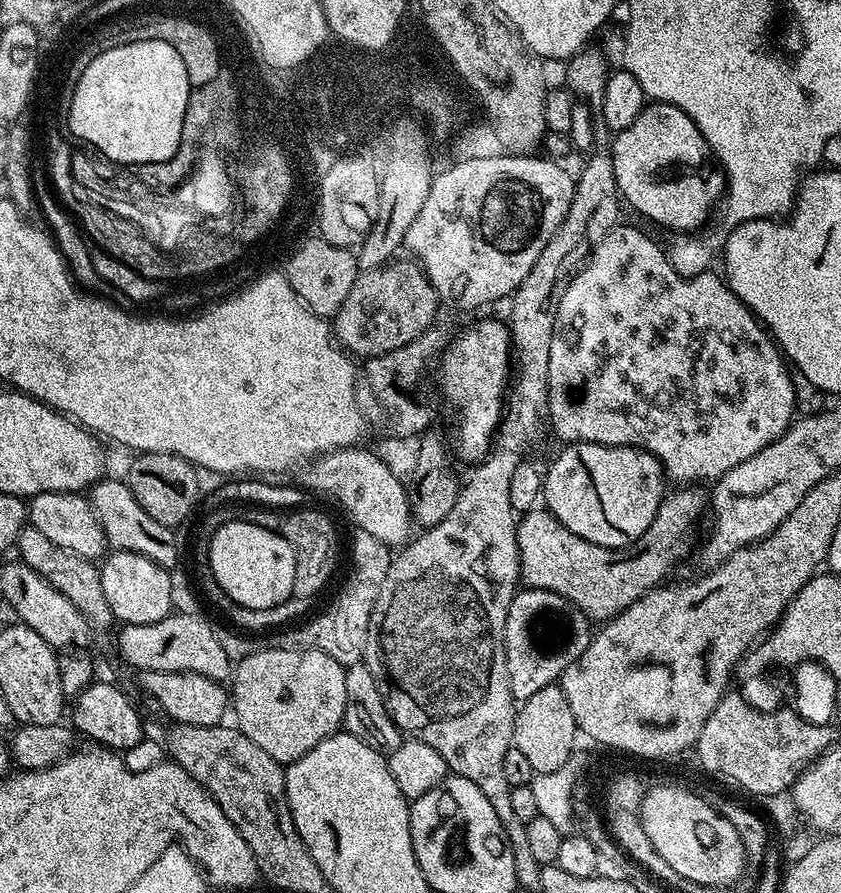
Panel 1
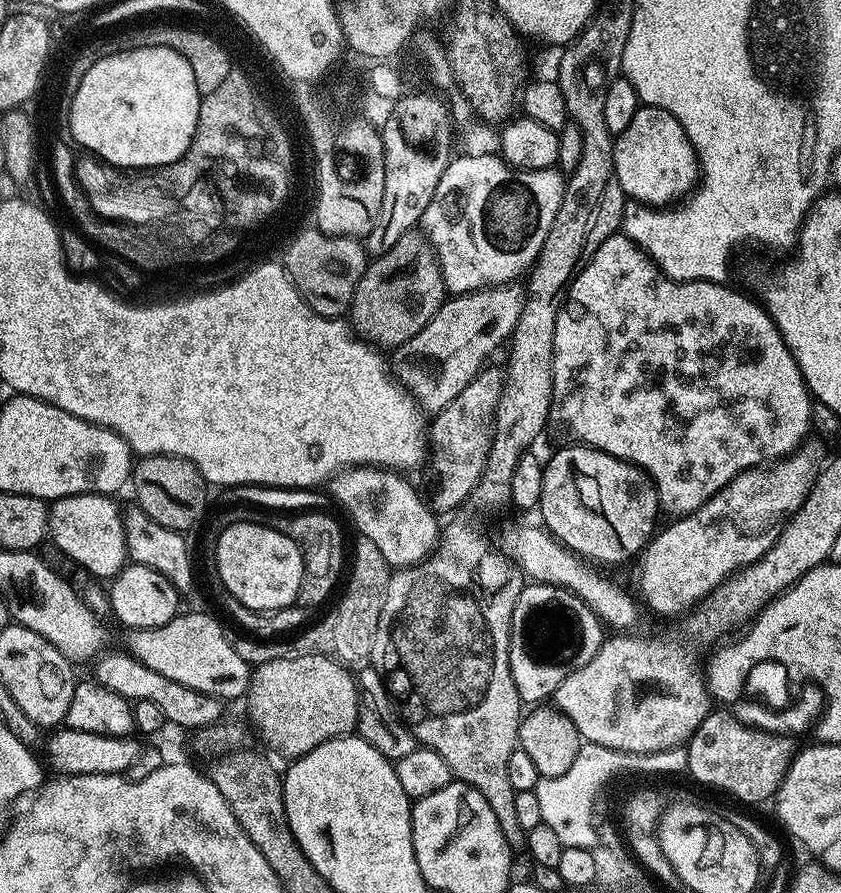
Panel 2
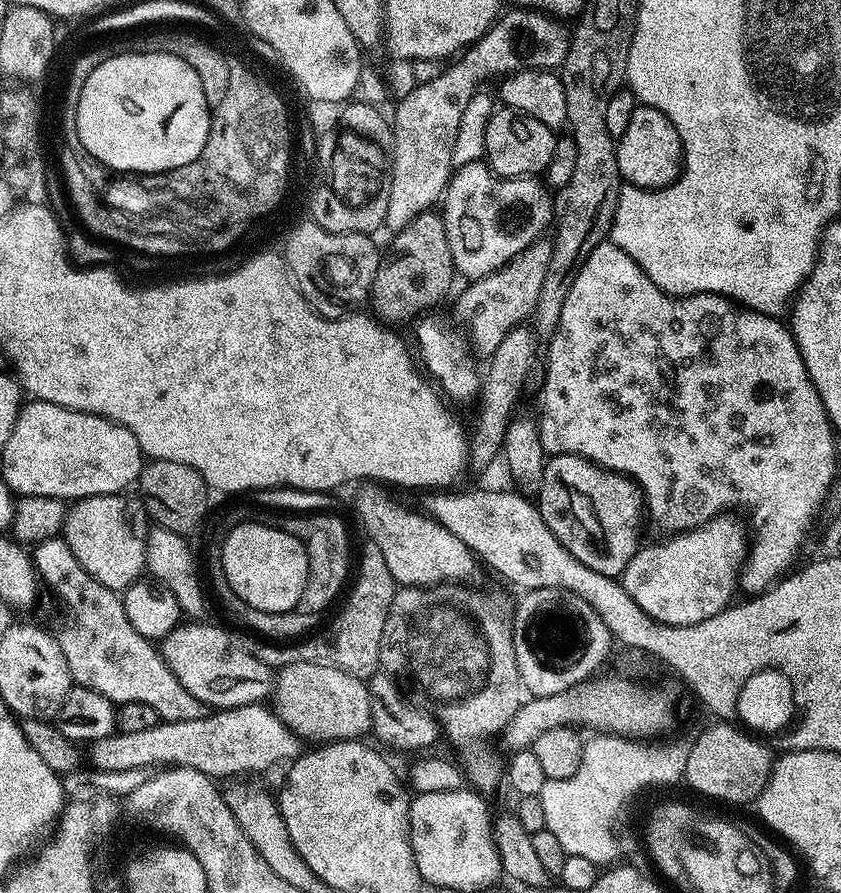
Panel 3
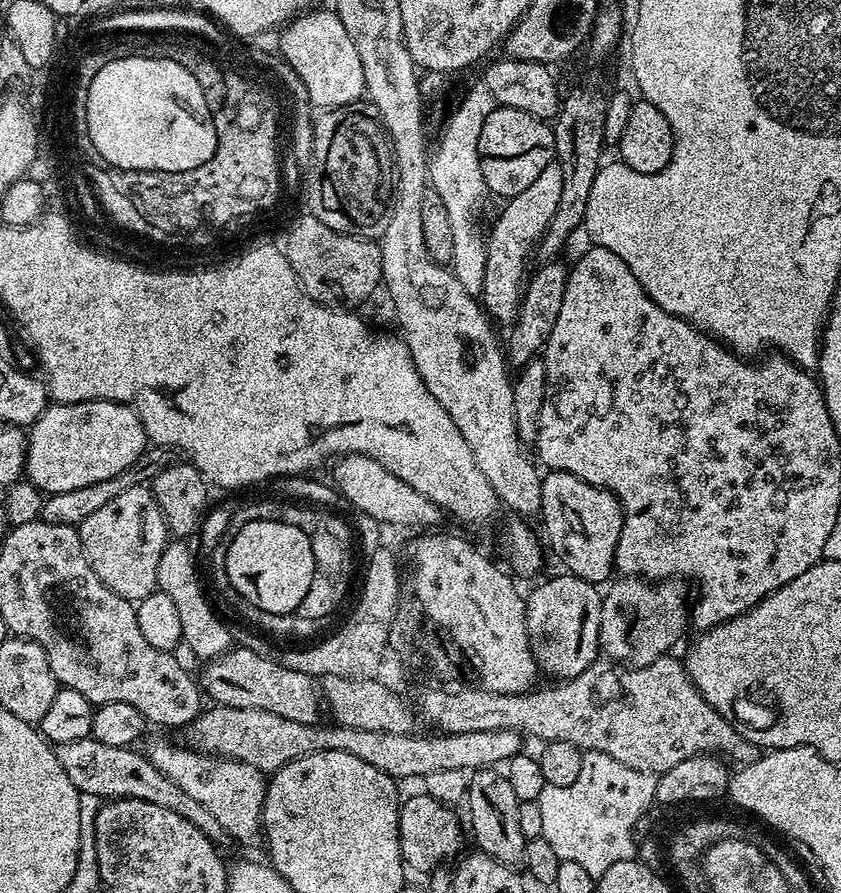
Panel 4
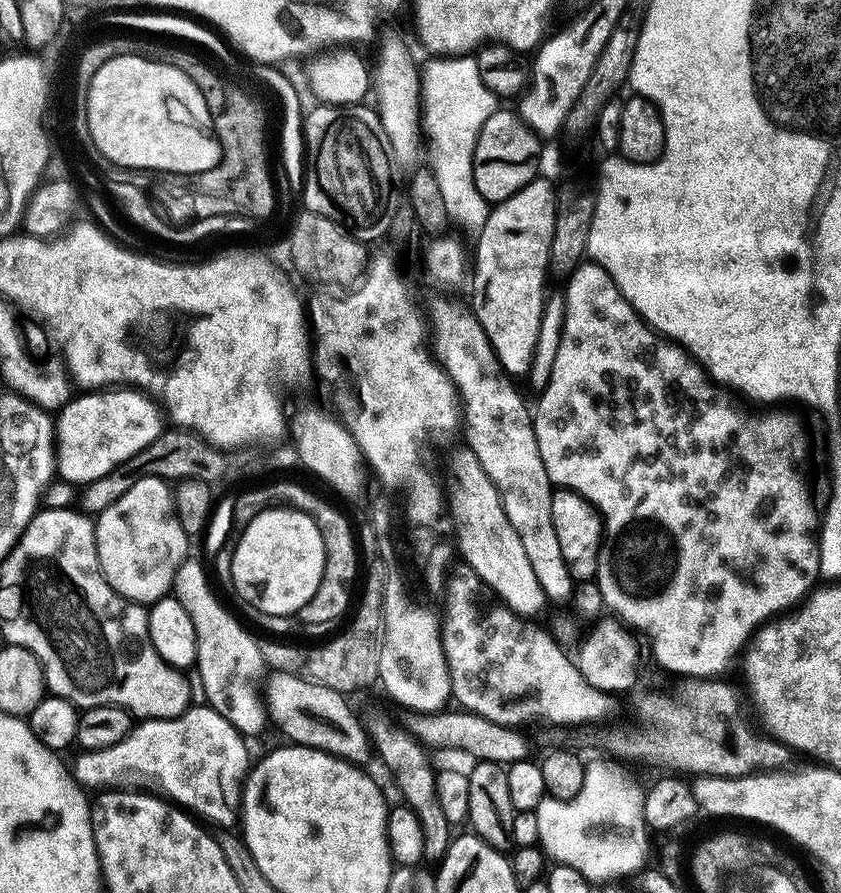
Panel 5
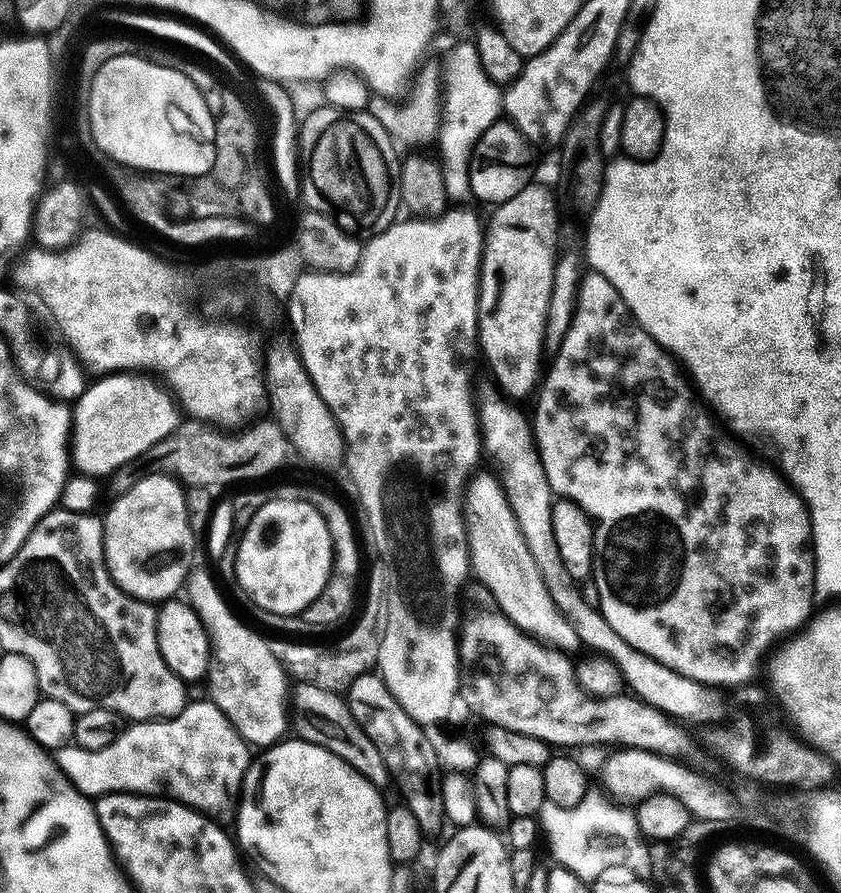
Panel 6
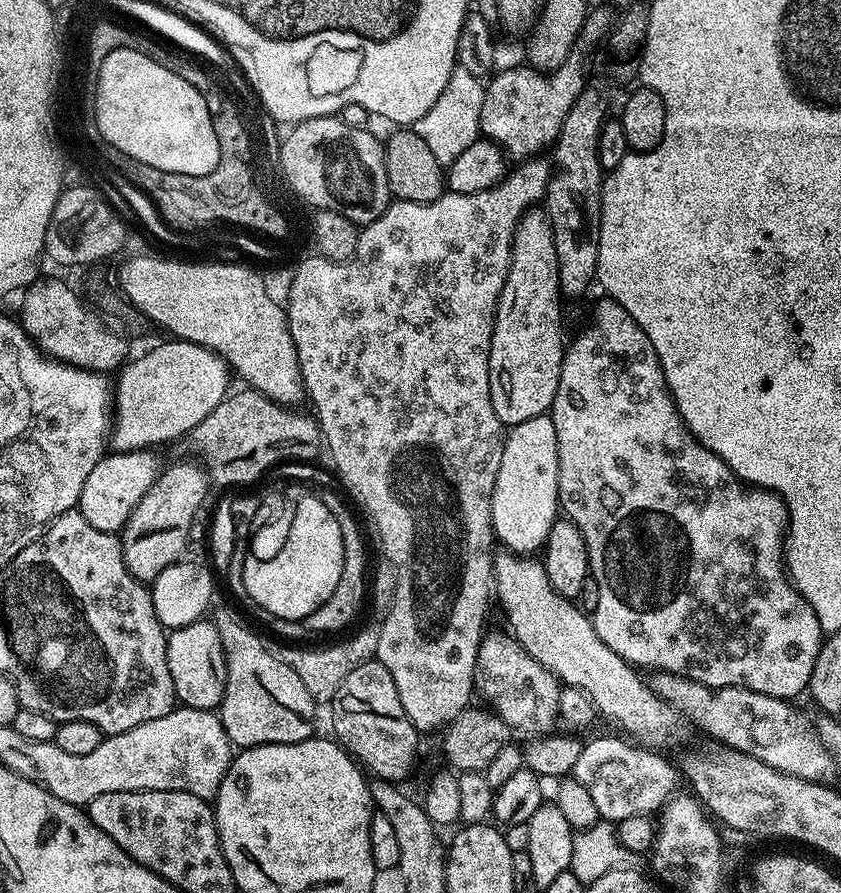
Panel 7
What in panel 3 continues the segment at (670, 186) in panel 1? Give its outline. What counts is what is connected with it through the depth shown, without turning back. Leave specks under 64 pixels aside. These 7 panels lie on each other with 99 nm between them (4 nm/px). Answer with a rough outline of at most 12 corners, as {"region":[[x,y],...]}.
{"region":[[638,106],[616,140],[621,177],[665,188],[684,147],[668,113]]}

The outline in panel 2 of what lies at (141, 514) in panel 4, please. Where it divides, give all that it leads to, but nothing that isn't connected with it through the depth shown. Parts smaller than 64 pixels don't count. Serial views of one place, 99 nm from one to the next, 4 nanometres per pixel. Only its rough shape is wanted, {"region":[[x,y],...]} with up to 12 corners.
{"region":[[83,492],[51,501],[48,535],[92,576],[129,559],[124,512]]}

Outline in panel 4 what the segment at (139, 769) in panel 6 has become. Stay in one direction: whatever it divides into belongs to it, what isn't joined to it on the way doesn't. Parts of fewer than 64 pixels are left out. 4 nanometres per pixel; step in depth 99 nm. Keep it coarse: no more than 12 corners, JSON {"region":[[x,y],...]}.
{"region":[[176,744],[146,755],[240,844],[261,843],[265,773]]}

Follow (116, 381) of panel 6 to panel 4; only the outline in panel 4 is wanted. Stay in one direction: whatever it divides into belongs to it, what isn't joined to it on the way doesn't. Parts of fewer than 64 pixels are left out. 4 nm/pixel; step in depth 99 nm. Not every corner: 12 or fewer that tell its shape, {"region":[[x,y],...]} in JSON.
{"region":[[113,400],[49,403],[3,493],[7,523],[45,494],[102,482],[143,454],[136,411]]}

